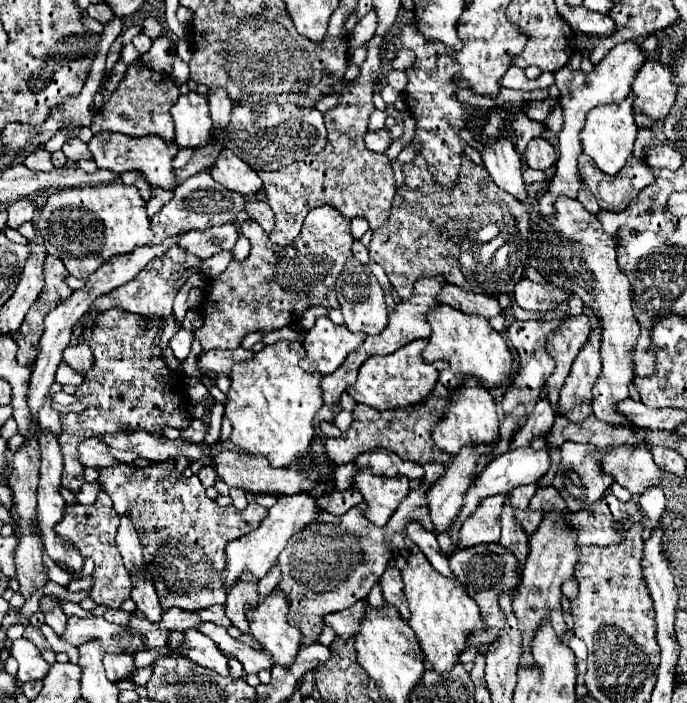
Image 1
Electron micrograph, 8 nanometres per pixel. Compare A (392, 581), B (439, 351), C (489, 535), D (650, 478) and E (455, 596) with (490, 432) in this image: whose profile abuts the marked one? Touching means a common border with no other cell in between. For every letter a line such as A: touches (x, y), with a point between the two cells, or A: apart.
A: apart
B: touches (477, 380)
C: apart
D: apart
E: apart

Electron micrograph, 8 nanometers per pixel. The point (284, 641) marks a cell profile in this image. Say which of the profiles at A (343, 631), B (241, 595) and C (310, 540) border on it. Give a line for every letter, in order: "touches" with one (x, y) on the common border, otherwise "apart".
A: apart
B: touches (245, 615)
C: touches (287, 615)

